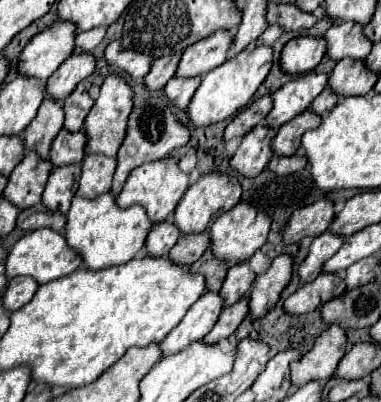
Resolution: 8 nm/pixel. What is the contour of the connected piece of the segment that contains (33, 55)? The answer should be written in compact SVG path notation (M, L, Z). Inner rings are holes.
M58 19L24 47L20 55L20 75L46 81L74 53L74 39L74 23Z

